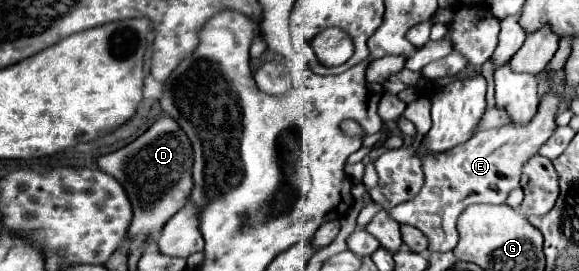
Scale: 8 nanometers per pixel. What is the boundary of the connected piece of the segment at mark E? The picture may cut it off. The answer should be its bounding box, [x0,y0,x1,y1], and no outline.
[389,90,563,252]

